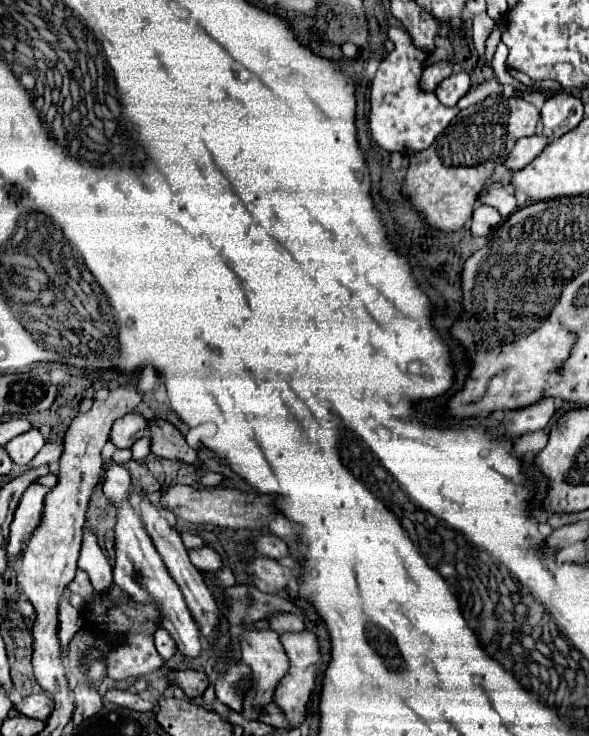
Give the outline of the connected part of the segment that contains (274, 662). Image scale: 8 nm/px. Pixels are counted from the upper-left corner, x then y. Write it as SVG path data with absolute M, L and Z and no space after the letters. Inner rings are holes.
M247 627L247 631L241 635L241 661L251 667L253 671L253 689L249 691L247 699L243 701L243 711L241 715L248 720L258 718L261 707L273 703L273 695L275 689L279 685L279 681L289 673L289 657L283 651L283 643L279 639L279 635L275 631L251 631L251 627Z

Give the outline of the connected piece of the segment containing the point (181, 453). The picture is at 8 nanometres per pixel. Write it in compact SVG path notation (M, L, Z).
M159 419L159 421L149 421L149 429L151 429L151 437L153 437L151 451L157 457L185 461L185 463L201 469L201 461L197 457L197 451L191 445L187 445L183 433L175 425Z

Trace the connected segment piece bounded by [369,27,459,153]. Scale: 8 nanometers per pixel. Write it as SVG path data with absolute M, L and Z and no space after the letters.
M389 27L387 37L395 43L395 49L381 61L373 85L371 85L371 113L369 127L373 139L385 151L399 153L415 153L427 149L433 139L449 125L449 121L457 115L457 107L443 107L435 93L425 93L419 87L421 67L427 53L413 47L411 37L401 27Z

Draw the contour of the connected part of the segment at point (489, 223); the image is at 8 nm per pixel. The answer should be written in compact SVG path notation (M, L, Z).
M479 205L475 211L473 211L473 217L471 217L471 233L473 235L487 235L497 223L501 221L501 215L489 207L489 205Z

